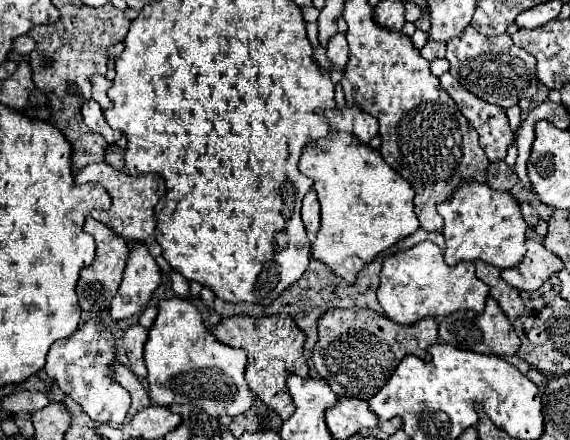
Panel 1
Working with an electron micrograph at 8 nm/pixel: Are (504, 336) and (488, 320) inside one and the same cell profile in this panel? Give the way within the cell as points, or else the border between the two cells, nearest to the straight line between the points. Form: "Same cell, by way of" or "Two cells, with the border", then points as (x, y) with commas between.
Same cell, by way of (496, 336)

